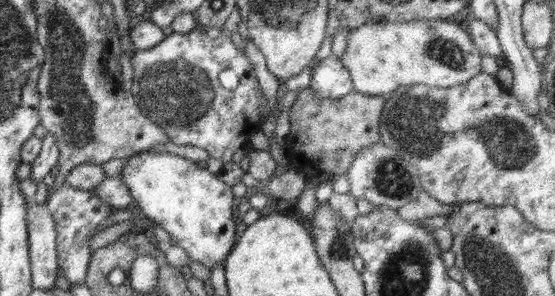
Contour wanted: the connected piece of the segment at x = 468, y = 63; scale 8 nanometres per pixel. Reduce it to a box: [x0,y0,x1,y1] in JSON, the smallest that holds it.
[340,19,481,97]

